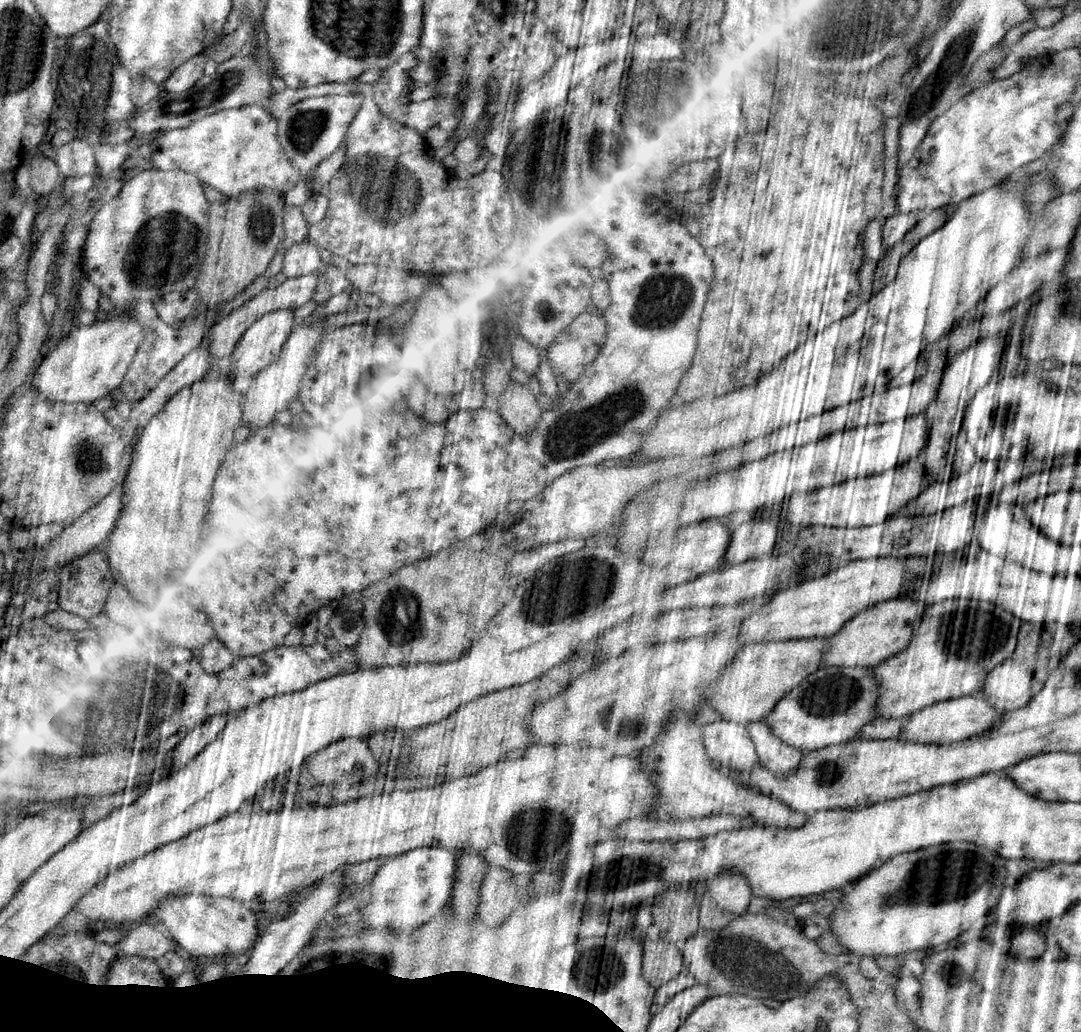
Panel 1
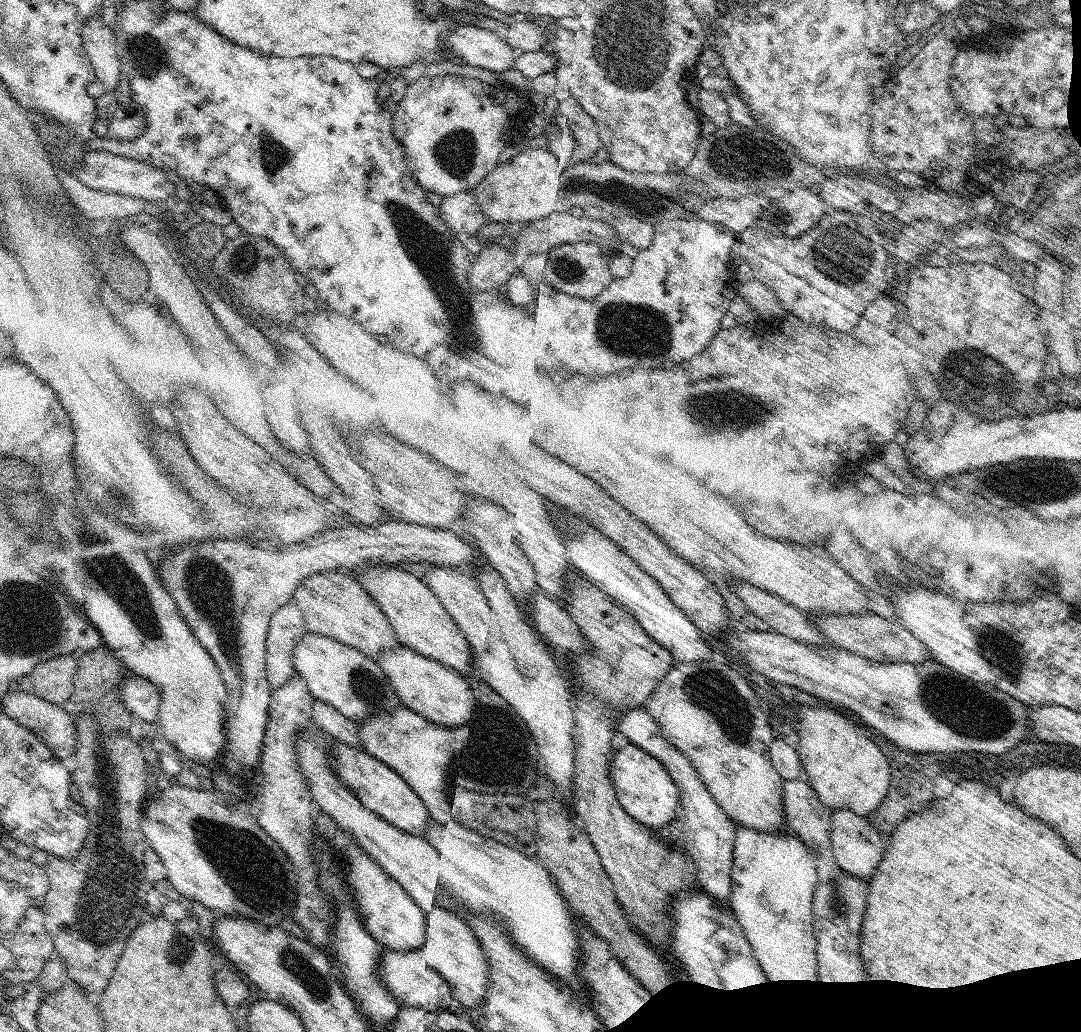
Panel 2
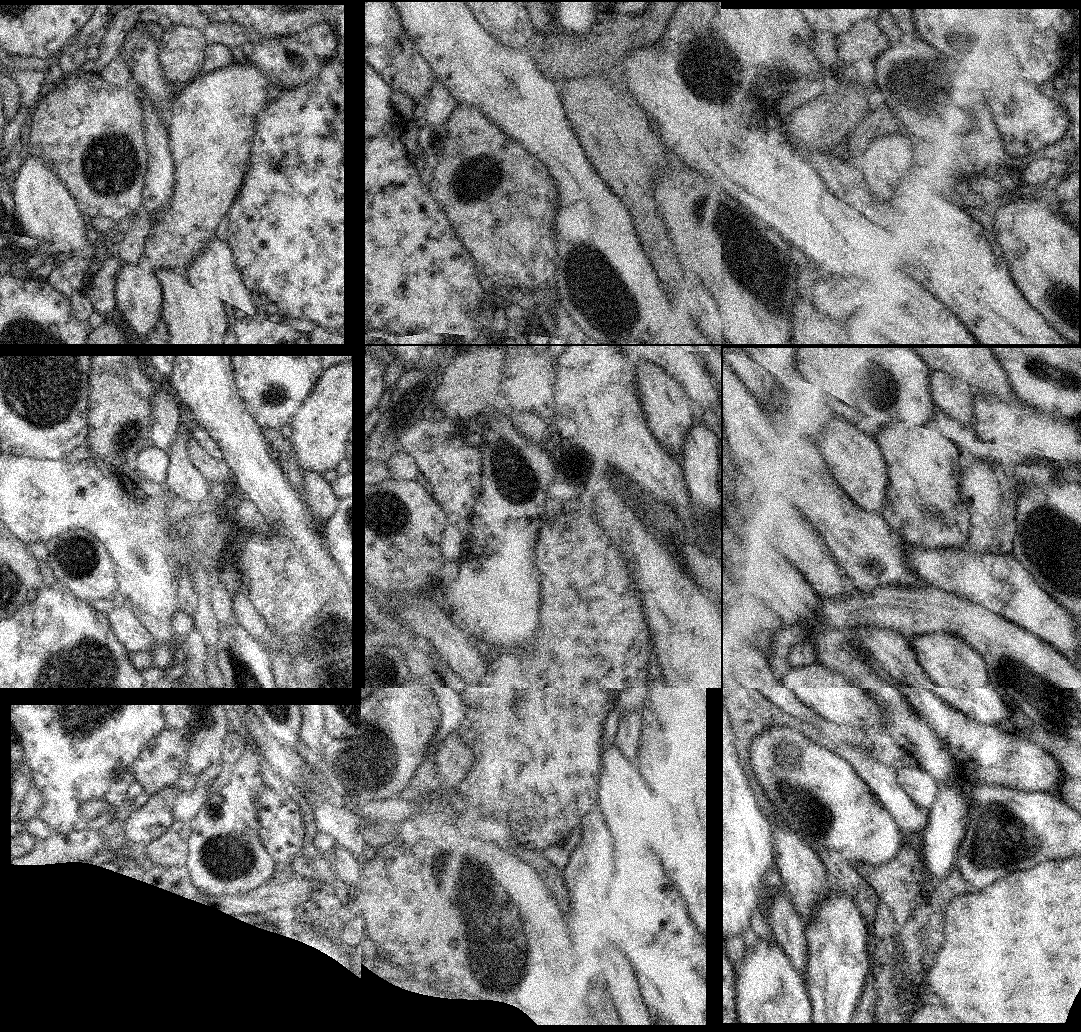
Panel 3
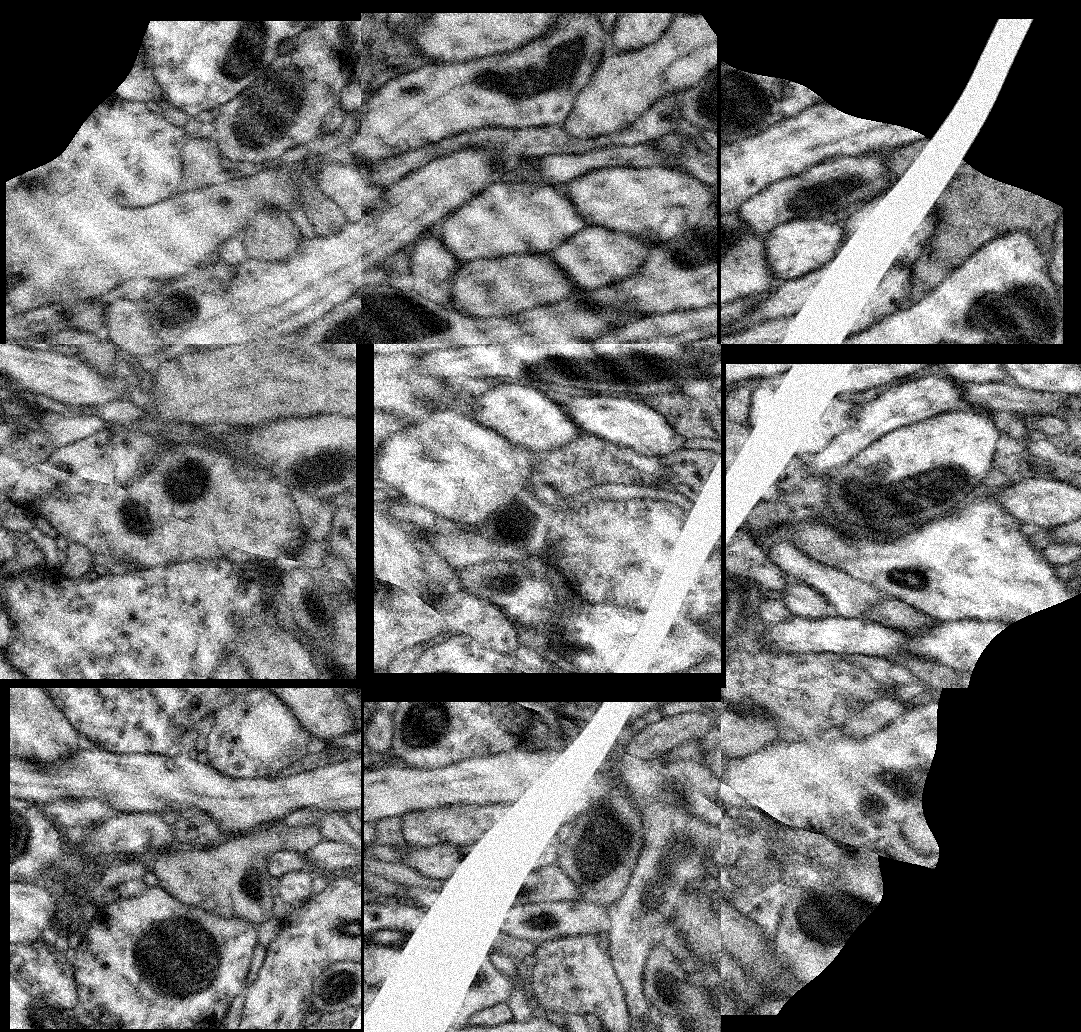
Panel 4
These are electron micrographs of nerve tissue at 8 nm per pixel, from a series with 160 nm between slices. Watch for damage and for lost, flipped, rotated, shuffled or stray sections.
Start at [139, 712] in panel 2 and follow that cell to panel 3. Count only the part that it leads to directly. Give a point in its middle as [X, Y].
[887, 159]

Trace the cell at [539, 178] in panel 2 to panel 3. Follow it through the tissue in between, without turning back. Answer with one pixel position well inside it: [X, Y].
[319, 428]

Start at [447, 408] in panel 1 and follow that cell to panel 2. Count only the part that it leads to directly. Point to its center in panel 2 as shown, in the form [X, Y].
[461, 210]

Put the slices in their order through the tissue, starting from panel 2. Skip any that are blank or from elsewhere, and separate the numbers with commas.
2, 1, 3, 4

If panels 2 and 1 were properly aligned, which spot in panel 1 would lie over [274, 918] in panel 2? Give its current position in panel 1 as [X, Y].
[977, 886]

